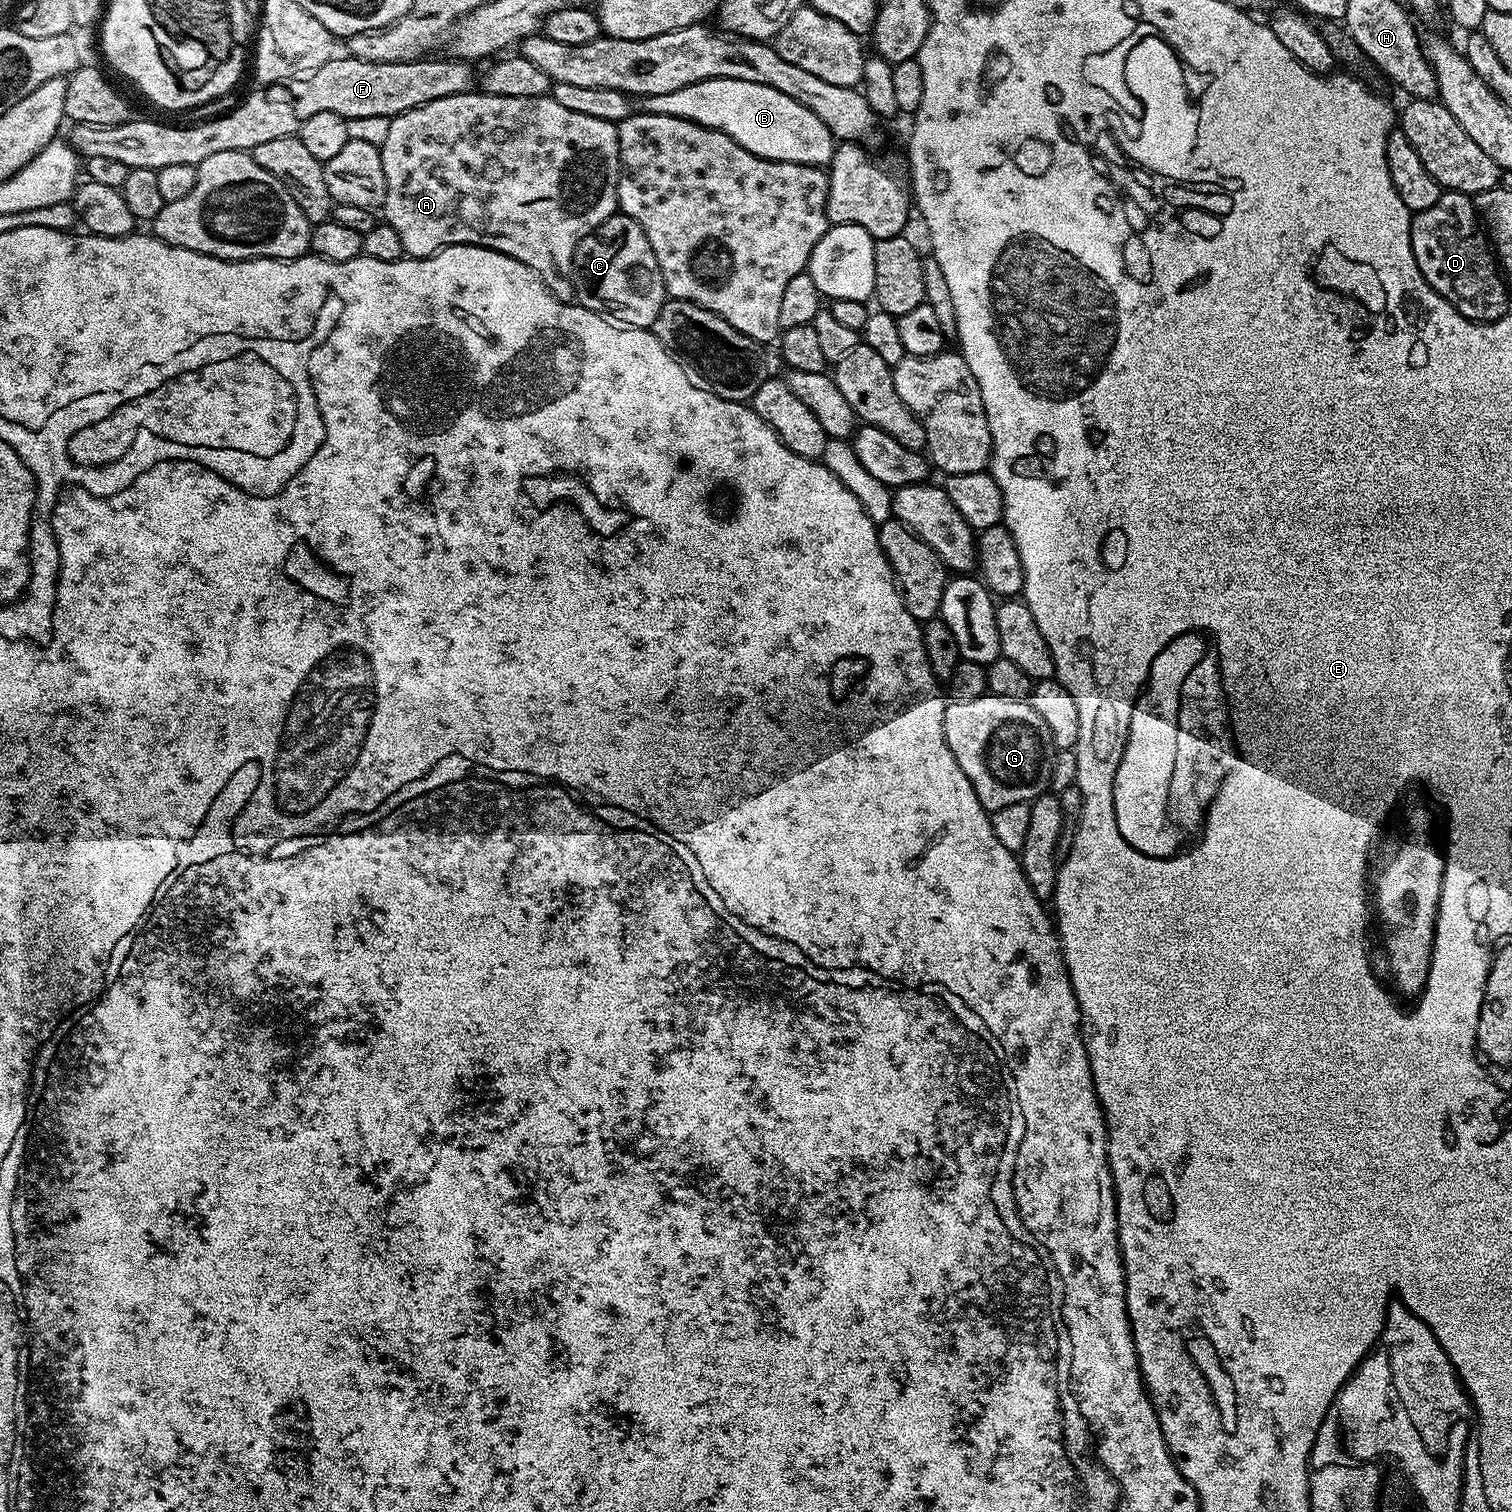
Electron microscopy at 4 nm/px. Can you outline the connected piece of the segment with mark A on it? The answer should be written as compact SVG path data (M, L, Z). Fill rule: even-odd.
M473 90L454 94L450 98L438 98L434 102L426 102L426 106L418 106L400 116L393 116L387 121L388 129L384 132L384 144L379 145L382 158L382 170L386 174L386 198L382 205L383 219L402 238L404 251L409 257L419 258L424 252L432 251L437 244L451 243L458 240L461 244L498 250L534 270L541 282L556 295L559 300L571 301L574 296L572 287L572 259L576 247L606 218L617 215L616 187L620 177L620 147L616 137L616 124L611 120L590 118L590 114L574 114L574 110L566 110L566 106L558 106L551 95L538 98L506 98L491 96L483 90Z

